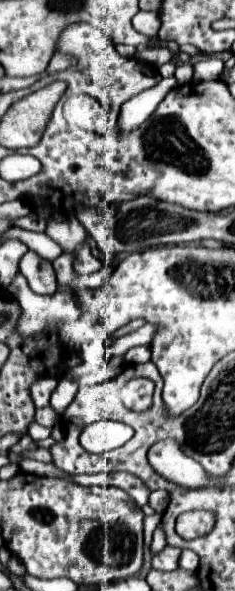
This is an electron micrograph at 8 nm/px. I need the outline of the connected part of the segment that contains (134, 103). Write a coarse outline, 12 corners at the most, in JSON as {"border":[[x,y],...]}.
{"border":[[174,76],[122,104],[118,130],[134,132],[177,86]]}

